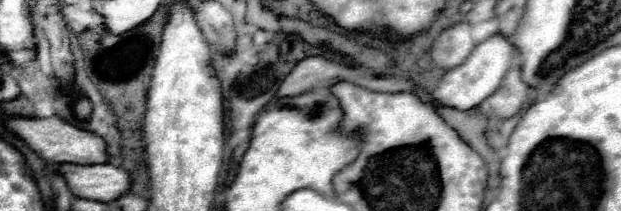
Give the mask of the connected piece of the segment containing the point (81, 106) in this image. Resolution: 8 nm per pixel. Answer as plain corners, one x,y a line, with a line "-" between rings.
80,97
76,103
74,103
74,113
78,119
88,119
90,113
92,113
92,105
86,97

